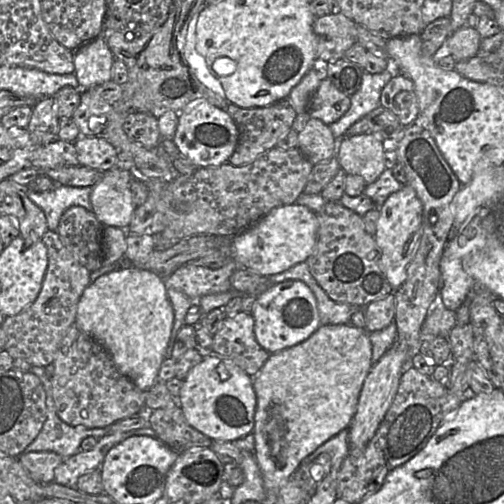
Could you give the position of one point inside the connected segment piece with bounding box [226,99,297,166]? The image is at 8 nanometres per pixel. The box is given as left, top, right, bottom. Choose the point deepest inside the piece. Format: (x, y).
(259, 129)

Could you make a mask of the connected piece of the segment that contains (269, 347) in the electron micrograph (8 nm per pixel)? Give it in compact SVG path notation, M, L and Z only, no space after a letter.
M285 280L260 293L254 302L254 334L259 345L270 354L305 341L320 327L316 298L300 280Z

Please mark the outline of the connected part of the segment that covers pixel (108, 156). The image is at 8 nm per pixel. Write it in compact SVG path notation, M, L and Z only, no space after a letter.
M80 136L74 142L79 165L99 171L116 166L117 150L103 137Z

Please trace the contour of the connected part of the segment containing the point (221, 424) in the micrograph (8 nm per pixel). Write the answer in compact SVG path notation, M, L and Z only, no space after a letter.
M208 355L195 365L183 380L177 399L187 423L212 441L234 441L253 431L257 398L253 377L247 375L233 360L221 355Z

